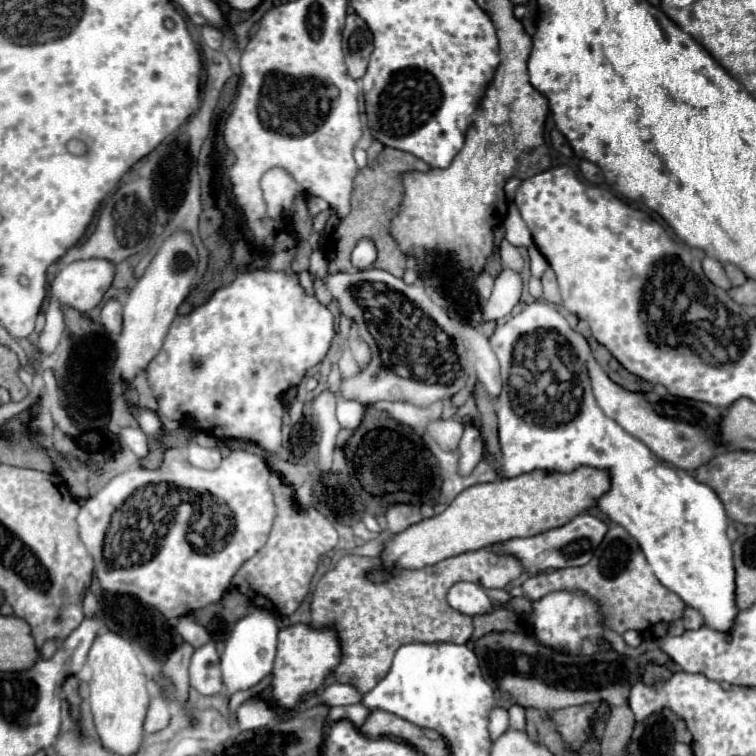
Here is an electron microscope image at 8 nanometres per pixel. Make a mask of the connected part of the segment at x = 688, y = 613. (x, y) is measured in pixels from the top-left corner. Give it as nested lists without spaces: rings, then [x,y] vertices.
[[[686,608],[684,610],[684,616],[682,616],[682,622],[684,622],[684,628],[686,630],[698,630],[702,626],[702,616],[700,616],[698,610]]]

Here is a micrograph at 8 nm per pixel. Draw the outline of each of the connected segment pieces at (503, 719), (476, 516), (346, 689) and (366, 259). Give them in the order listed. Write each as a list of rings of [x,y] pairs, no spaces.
[[[494,708],[490,712],[490,724],[488,724],[488,732],[490,732],[490,740],[498,740],[498,736],[502,736],[502,732],[508,730],[508,712],[504,708]]]
[[[590,466],[576,468],[574,472],[528,472],[516,478],[498,478],[488,484],[466,488],[454,502],[438,516],[412,524],[404,532],[392,536],[380,554],[384,568],[420,570],[450,556],[488,548],[490,544],[510,538],[528,538],[546,530],[568,524],[574,516],[586,512],[610,490],[608,470]]]
[[[330,684],[330,686],[326,686],[322,692],[320,692],[320,696],[318,696],[320,700],[322,700],[322,704],[326,704],[326,706],[344,706],[344,704],[356,704],[360,698],[362,698],[362,694],[354,688],[354,686],[348,686],[348,684]]]
[[[362,238],[358,240],[358,244],[354,246],[352,250],[352,256],[350,256],[352,264],[360,270],[366,270],[374,264],[376,260],[376,244],[372,242],[372,238]]]

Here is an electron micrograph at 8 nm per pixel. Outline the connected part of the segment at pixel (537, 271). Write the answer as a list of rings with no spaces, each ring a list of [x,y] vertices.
[[[530,246],[530,248],[528,248],[528,254],[530,254],[530,268],[532,268],[532,276],[540,278],[540,276],[544,274],[544,270],[548,268],[546,258],[544,258],[544,256],[538,252],[538,248],[534,248],[534,246]]]

